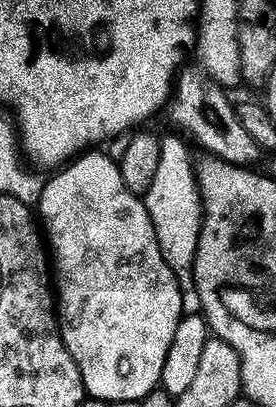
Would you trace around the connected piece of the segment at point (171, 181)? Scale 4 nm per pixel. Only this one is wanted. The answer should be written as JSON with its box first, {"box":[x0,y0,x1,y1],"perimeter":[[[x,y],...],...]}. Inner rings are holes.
{"box":[142,134,202,313],"perimeter":[[[165,134],[161,138],[158,171],[154,173],[154,181],[144,192],[142,198],[150,213],[150,221],[156,230],[162,257],[166,257],[166,261],[172,266],[176,279],[180,283],[185,312],[196,313],[200,311],[200,298],[192,286],[192,262],[196,256],[202,214],[200,190],[196,184],[198,171],[194,166],[194,159],[192,163],[191,153],[184,145],[185,140],[179,134],[171,134],[168,136]]]}

